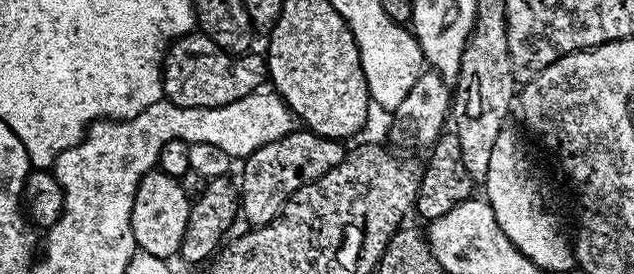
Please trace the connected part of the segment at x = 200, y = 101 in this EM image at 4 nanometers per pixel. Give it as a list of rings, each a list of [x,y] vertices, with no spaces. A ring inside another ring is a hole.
[[[193,32],[171,43],[163,59],[162,88],[165,99],[186,109],[230,105],[259,91],[269,72],[266,59],[256,52],[233,54],[222,50],[201,32]]]

